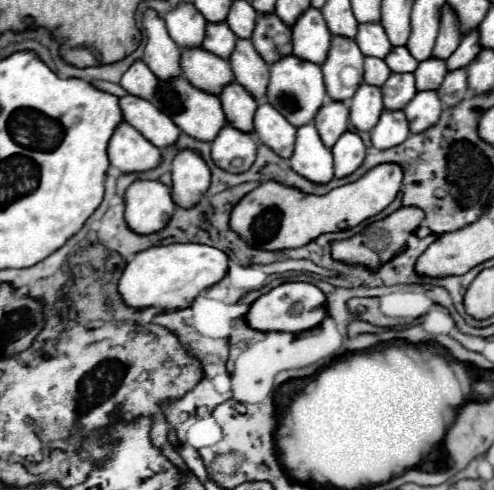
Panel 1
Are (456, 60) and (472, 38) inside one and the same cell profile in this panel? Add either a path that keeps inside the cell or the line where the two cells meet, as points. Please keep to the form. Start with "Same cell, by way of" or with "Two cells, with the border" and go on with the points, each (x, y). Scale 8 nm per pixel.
Same cell, by way of (466, 50)

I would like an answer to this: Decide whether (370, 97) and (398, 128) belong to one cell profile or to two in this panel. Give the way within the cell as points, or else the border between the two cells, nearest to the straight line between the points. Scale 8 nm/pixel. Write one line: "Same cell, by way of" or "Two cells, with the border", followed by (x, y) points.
Two cells, with the border (369, 132), (372, 129), (374, 129), (374, 127), (376, 127), (378, 121), (380, 120), (380, 115), (382, 115), (382, 113), (385, 110)

